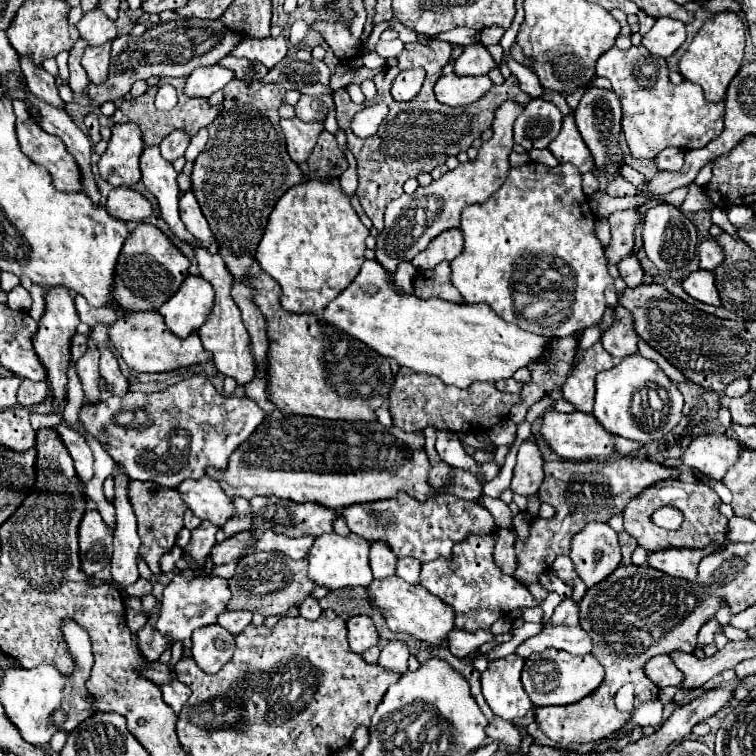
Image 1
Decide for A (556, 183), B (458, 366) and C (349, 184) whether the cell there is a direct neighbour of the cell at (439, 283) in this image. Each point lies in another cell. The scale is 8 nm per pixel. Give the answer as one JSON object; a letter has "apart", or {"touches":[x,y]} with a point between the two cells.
{"A":{"touches":[453,284]},"B":{"touches":[436,297]},"C":"apart"}

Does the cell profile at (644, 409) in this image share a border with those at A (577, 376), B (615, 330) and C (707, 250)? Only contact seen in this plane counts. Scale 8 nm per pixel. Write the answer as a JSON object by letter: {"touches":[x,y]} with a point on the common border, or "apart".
{"A":{"touches":[595,384]},"B":{"touches":[626,357]},"C":"apart"}

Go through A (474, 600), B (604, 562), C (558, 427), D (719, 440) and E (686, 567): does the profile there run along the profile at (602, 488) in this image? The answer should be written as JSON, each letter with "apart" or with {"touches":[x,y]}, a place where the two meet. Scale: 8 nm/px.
{"A":{"touches":[520,581]},"B":{"touches":[580,530]},"C":{"touches":[586,460]},"D":{"touches":[667,466]},"E":"apart"}

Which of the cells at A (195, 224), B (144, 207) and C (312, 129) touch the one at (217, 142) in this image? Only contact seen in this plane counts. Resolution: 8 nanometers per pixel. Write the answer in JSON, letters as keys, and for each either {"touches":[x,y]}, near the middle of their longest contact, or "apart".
{"A":{"touches":[203,214]},"B":"apart","C":{"touches":[285,143]}}

